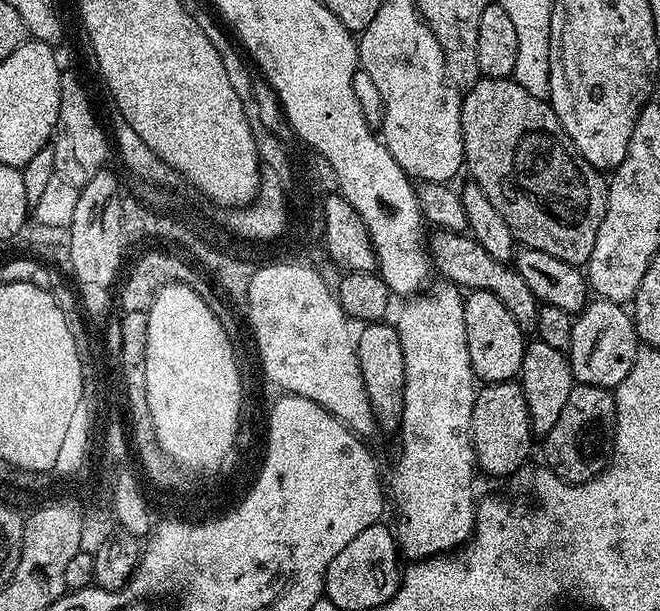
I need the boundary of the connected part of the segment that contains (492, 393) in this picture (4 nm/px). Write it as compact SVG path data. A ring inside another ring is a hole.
M516 380L484 384L476 393L472 407L472 445L476 448L476 464L492 476L508 476L524 464L532 448L534 433L527 410L523 386Z

